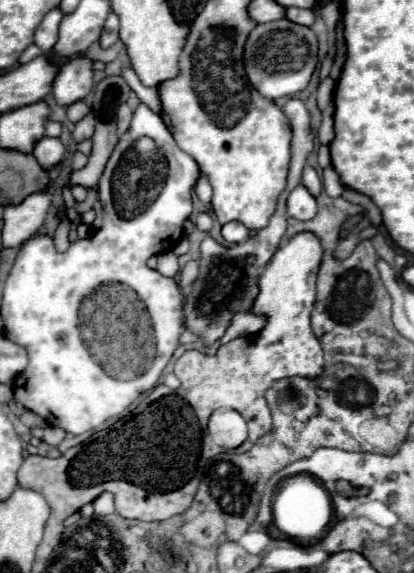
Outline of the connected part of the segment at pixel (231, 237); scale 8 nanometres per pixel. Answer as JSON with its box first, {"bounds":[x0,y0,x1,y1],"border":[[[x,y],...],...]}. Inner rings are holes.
{"bounds":[222,221,250,243],"border":[[[230,221],[222,227],[222,235],[228,243],[240,243],[240,241],[246,241],[250,237],[250,229],[246,229],[238,221]]]}

